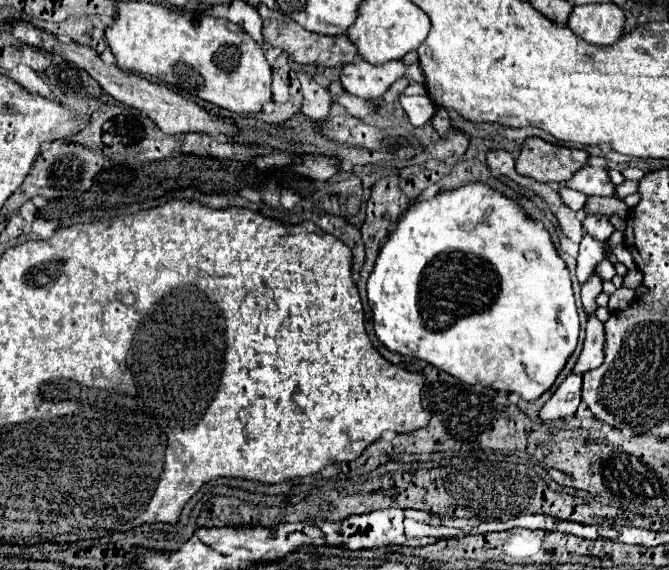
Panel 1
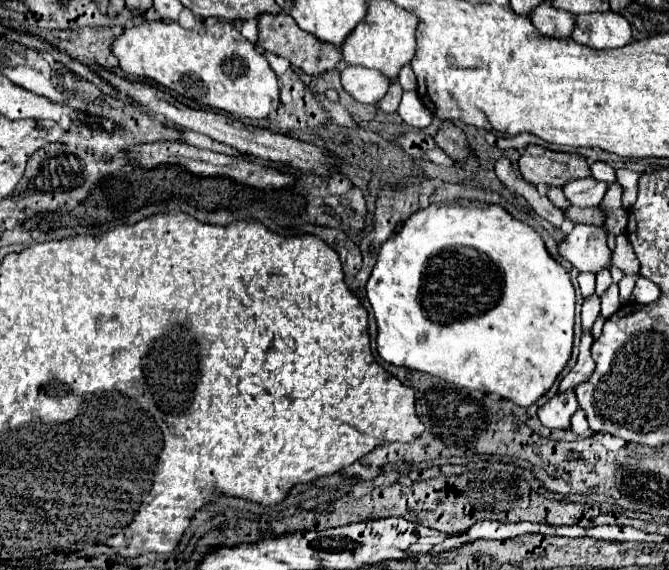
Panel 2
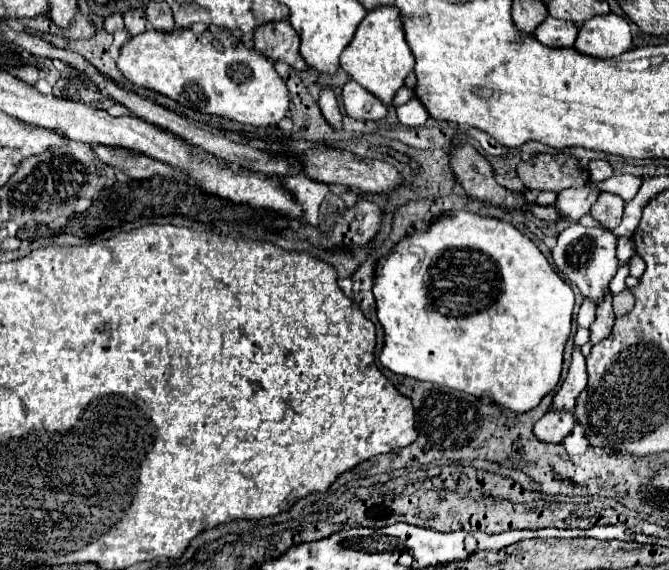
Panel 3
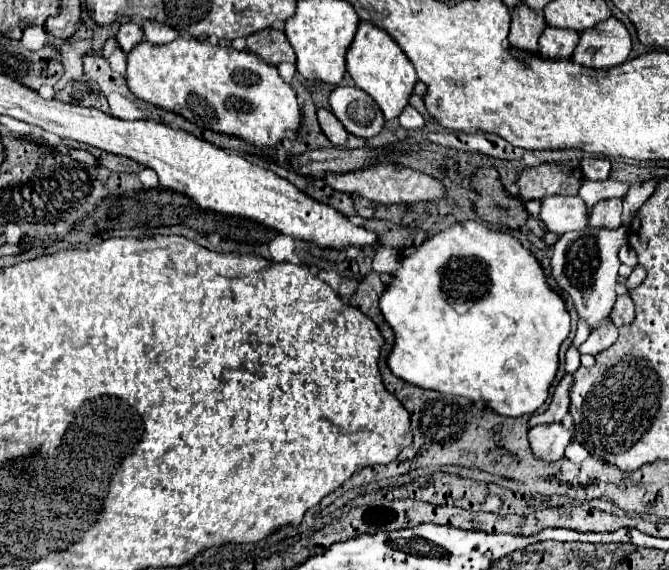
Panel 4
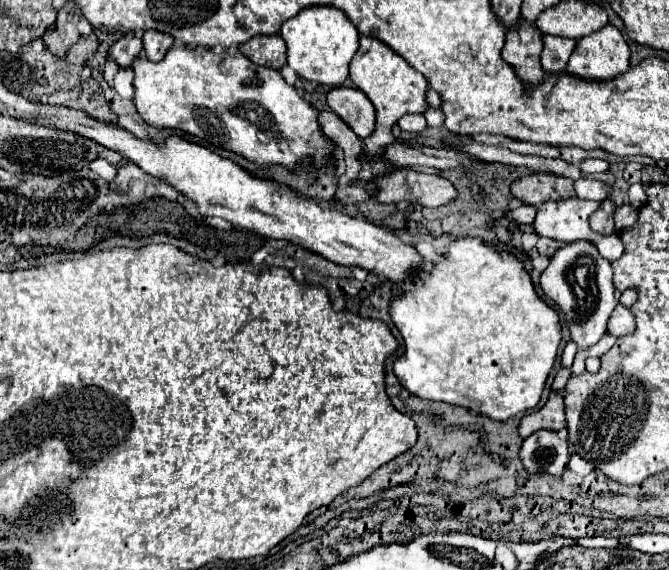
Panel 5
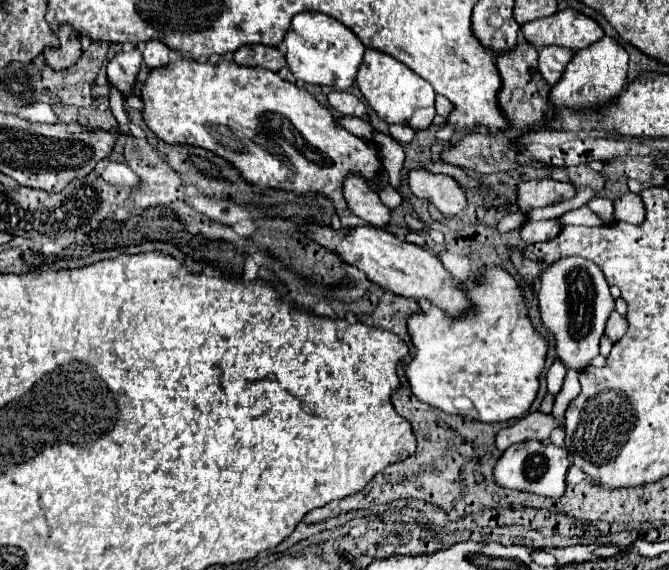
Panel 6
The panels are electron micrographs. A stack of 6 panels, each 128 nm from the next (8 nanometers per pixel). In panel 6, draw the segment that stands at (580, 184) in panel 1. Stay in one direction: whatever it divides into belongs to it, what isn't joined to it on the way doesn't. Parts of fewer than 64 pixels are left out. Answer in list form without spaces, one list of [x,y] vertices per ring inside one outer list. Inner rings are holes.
[[[596,196],[596,198],[592,198],[592,200],[588,202],[588,208],[590,208],[592,212],[596,212],[606,224],[612,224],[612,222],[614,222],[614,216],[612,216],[614,206],[612,206],[612,200]],[[552,218],[552,220],[540,220],[540,222],[526,222],[522,226],[520,234],[522,234],[522,240],[536,244],[536,242],[552,240],[554,236],[558,236],[562,232],[562,228],[564,228],[564,224],[560,224],[558,218]]]

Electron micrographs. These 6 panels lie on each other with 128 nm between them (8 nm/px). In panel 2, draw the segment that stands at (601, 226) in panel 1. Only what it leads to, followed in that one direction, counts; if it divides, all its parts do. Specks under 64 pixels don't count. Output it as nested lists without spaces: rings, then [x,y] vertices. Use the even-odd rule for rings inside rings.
[[[576,224],[560,246],[564,256],[576,270],[598,272],[610,266],[610,250],[606,246],[606,230],[592,224]]]

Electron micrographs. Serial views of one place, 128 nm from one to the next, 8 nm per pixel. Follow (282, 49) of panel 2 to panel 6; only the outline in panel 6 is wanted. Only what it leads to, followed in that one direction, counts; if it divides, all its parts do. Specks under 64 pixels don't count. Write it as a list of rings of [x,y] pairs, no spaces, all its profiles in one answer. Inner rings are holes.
[[[264,44],[240,46],[234,52],[234,62],[240,66],[262,66],[272,72],[278,72],[280,68],[286,66],[286,58],[276,46],[264,46]]]

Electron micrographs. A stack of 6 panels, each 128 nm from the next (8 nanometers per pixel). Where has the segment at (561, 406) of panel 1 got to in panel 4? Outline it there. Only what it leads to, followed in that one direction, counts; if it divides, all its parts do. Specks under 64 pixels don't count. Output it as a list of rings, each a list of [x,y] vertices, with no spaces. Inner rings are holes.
[[[560,422],[540,424],[536,428],[530,428],[528,440],[536,458],[544,462],[554,462],[564,456],[564,448],[572,440],[572,434]]]

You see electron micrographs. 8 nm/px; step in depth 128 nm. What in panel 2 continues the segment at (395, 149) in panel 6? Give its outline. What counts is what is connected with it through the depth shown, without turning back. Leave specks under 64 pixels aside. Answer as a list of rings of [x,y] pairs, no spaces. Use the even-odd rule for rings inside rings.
[[[346,66],[342,70],[342,86],[362,104],[376,104],[390,86],[388,76],[362,66]]]

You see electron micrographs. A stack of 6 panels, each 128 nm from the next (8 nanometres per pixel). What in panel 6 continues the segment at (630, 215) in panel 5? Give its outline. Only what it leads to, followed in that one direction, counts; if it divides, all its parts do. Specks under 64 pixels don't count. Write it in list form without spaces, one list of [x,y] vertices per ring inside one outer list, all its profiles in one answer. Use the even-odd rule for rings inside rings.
[[[624,194],[614,200],[614,220],[616,222],[630,222],[640,224],[644,220],[644,206],[640,196],[636,194]]]

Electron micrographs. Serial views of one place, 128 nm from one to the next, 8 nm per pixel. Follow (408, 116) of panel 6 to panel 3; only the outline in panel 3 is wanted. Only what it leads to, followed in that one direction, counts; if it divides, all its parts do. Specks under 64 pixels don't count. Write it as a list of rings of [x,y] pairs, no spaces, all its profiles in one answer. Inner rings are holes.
[[[388,6],[368,12],[366,18],[360,22],[352,42],[344,48],[340,56],[340,66],[384,104],[390,104],[396,90],[404,86],[404,78],[414,68],[412,50],[404,40],[404,24],[400,24],[400,12]]]

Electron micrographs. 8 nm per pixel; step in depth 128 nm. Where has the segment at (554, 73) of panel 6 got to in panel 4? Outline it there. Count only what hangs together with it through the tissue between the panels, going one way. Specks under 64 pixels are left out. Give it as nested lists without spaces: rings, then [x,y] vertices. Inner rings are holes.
[[[546,28],[538,42],[538,52],[544,58],[570,58],[578,44],[578,32],[560,32],[560,28]]]

